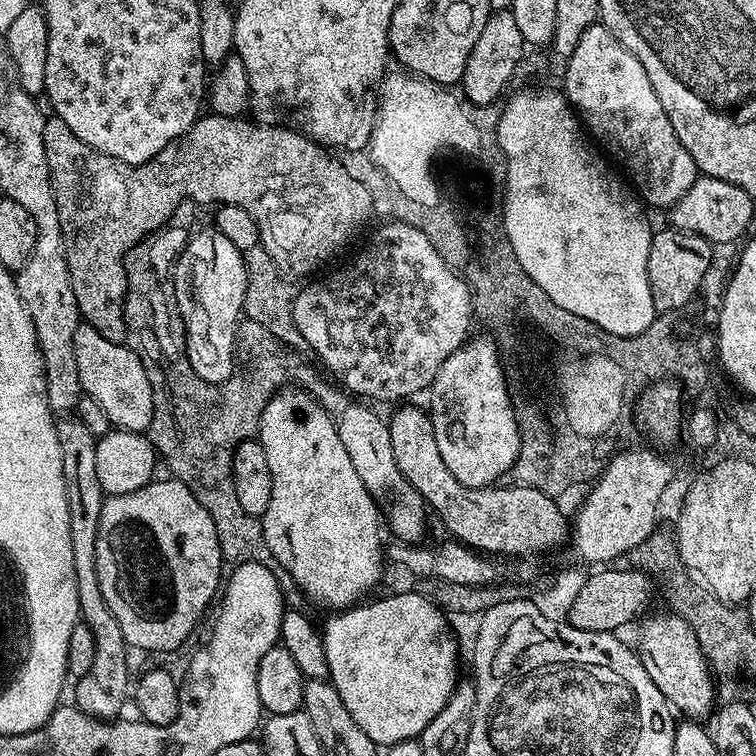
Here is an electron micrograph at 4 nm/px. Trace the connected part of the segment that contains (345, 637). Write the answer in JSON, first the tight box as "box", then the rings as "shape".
{"box":[322,590,458,746],"shape":[[[415,590],[400,592],[397,596],[384,596],[381,600],[371,600],[369,599],[367,602],[361,602],[353,607],[329,615],[332,617],[325,624],[322,624],[322,635],[326,646],[328,679],[338,690],[342,702],[346,702],[346,710],[350,710],[350,718],[354,718],[354,722],[358,722],[358,726],[362,726],[366,738],[373,740],[377,746],[389,746],[403,740],[417,739],[422,734],[422,730],[426,730],[426,726],[430,726],[434,714],[438,714],[438,710],[442,710],[442,706],[446,706],[450,694],[458,683],[458,675],[456,676],[456,640],[452,637],[451,630],[448,629],[447,619],[449,617],[445,615],[439,605],[433,604],[431,600],[420,596]]]}

